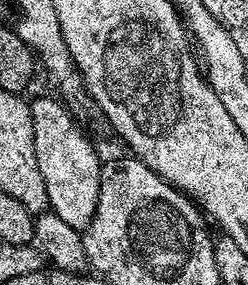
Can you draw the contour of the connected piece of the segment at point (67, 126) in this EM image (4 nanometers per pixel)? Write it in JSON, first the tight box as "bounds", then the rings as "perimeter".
{"bounds":[31,95,102,230],"perimeter":[[[47,95],[31,101],[38,170],[42,170],[42,182],[46,182],[49,209],[67,225],[83,230],[94,218],[98,206],[102,160],[96,157],[91,142],[76,125],[77,117],[55,95]]]}

